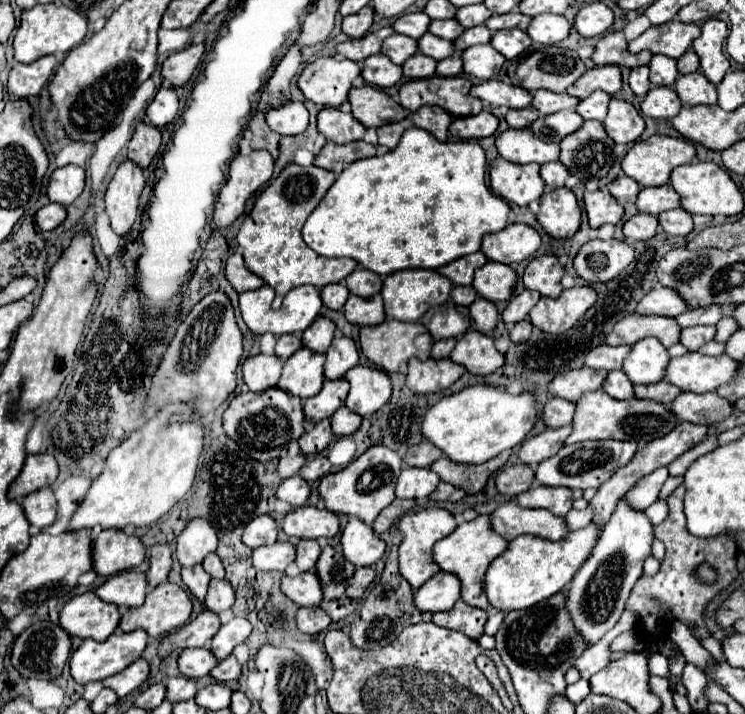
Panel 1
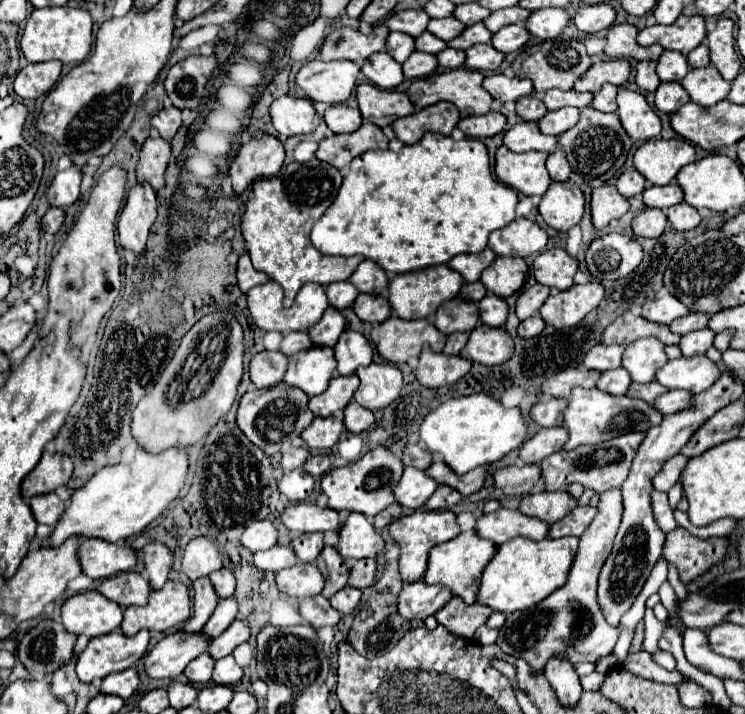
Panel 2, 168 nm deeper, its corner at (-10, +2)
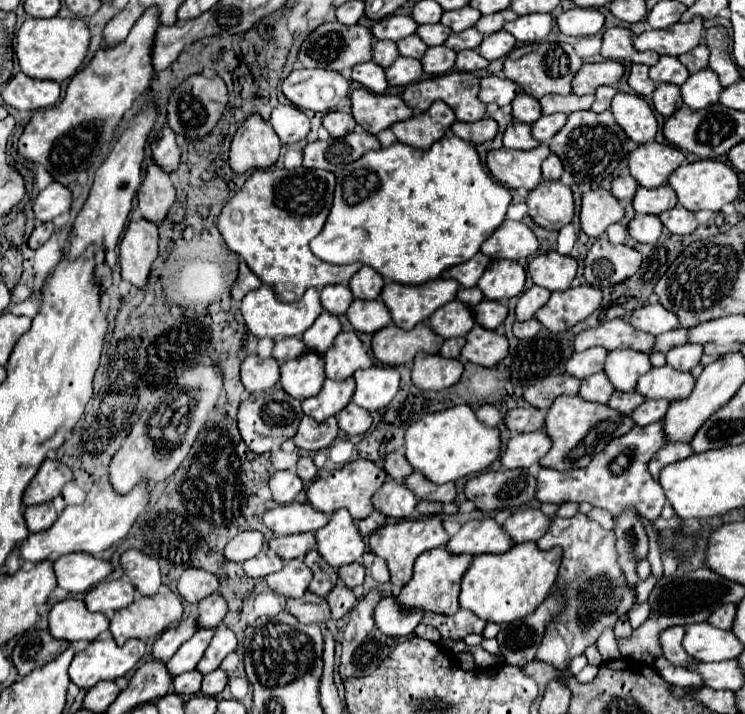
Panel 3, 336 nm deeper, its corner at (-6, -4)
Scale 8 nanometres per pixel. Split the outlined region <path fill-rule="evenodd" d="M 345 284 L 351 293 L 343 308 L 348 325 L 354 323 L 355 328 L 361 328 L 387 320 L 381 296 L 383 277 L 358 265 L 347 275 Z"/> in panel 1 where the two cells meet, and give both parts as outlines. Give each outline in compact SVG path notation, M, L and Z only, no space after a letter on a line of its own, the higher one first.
M358 265L350 275L347 275L345 284L351 295L370 298L381 294L383 277Z
M381 294L370 298L350 295L344 304L343 311L348 325L354 323L355 328L380 325L387 320Z

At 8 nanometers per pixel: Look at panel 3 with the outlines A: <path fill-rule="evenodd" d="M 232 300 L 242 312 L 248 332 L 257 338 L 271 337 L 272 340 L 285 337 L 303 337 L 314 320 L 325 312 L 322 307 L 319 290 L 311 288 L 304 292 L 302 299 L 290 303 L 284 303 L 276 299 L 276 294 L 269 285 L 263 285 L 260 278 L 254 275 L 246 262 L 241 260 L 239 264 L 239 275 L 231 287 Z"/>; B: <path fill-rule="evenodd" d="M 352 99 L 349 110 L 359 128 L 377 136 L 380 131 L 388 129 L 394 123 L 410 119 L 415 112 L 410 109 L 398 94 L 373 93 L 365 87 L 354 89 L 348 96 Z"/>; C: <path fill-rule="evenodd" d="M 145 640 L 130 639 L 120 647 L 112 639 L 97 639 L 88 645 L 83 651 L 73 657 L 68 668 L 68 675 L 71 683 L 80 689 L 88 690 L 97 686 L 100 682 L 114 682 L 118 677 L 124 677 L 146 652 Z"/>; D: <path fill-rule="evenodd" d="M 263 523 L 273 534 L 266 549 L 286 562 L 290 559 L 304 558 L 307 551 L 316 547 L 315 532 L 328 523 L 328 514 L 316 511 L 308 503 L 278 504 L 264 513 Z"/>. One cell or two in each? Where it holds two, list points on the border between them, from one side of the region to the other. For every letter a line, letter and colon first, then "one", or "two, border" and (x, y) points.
A: two, border (262, 285), (250, 290), (238, 304)
B: one
C: one
D: two, border (314, 533), (304, 531), (273, 536)

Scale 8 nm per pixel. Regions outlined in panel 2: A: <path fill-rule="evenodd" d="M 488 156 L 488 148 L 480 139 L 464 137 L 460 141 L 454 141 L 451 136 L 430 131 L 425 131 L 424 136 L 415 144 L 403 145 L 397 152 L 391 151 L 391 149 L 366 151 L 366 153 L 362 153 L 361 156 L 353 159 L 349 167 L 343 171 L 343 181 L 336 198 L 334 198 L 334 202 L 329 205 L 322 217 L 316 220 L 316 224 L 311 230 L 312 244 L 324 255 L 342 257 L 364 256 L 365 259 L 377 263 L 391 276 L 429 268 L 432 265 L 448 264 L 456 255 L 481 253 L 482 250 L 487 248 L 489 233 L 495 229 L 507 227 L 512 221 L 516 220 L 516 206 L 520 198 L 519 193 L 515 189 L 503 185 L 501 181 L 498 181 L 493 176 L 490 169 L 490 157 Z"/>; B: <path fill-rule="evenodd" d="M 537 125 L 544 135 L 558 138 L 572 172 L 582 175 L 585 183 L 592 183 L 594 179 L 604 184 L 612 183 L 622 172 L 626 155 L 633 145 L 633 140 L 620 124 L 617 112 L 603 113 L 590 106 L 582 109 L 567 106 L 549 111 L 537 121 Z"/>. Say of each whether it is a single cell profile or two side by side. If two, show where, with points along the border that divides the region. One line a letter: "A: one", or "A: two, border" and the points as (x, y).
A: one
B: two, border (580, 109), (577, 121), (557, 137)

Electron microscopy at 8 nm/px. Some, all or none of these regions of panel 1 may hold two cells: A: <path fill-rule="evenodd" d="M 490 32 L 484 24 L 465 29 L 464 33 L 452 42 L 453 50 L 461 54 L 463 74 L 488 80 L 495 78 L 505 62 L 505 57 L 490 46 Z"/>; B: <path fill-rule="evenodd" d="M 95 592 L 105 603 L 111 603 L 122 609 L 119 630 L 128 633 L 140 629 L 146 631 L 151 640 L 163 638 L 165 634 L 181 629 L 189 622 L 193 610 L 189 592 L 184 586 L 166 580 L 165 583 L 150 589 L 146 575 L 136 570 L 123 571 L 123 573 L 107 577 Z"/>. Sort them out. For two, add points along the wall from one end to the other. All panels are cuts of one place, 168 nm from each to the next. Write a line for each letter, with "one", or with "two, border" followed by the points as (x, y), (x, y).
A: two, border (488, 44), (481, 43), (468, 46), (460, 53)
B: two, border (150, 589), (145, 594), (142, 603), (122, 609)

